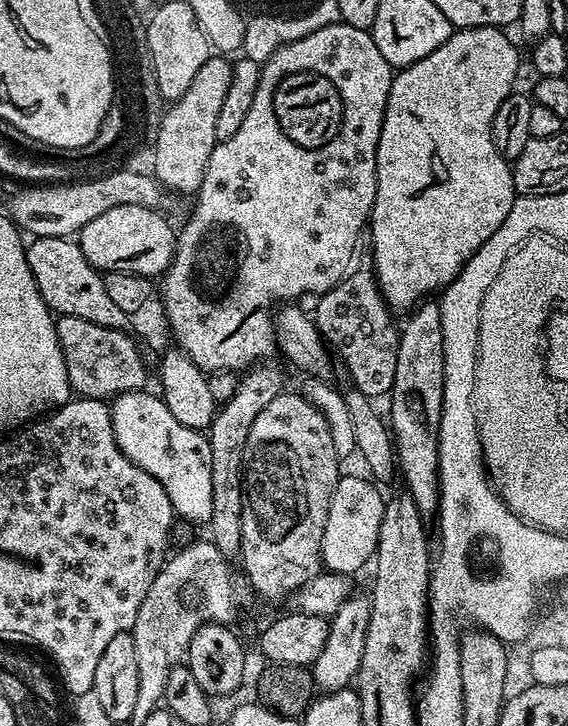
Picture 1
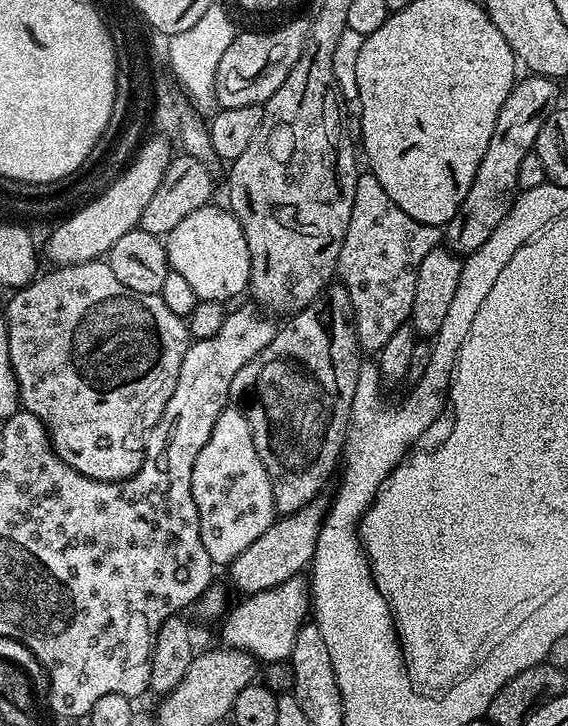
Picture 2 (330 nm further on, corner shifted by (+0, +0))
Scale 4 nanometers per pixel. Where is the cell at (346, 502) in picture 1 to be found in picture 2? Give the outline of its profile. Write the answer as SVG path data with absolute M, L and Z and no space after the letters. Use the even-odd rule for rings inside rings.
M303 575L295 576L270 590L245 595L241 600L244 601L223 617L219 643L249 652L264 664L288 660L294 650L294 638L310 616L309 581Z

